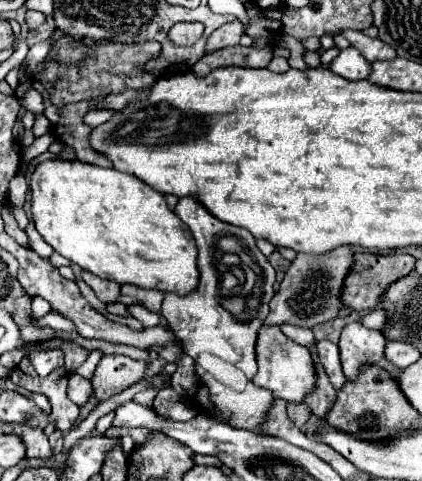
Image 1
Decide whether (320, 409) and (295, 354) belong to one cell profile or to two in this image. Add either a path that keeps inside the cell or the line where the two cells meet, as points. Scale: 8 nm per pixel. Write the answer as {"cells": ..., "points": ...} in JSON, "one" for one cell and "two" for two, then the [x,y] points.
{"cells":"two","points":[[305,402],[305,399],[308,398],[310,392],[313,392],[314,388],[316,388],[318,379],[316,367],[311,352]]}

